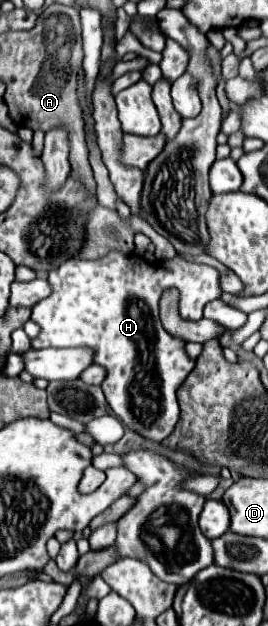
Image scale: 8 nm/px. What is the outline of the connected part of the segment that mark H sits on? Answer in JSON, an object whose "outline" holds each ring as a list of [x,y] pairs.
{"outline":[[[111,251],[95,261],[65,263],[63,267],[49,273],[51,295],[33,305],[31,319],[41,327],[39,335],[33,339],[35,349],[43,347],[89,347],[93,349],[93,363],[107,369],[107,377],[101,383],[109,407],[117,417],[143,437],[151,441],[163,441],[175,427],[179,419],[177,389],[185,377],[195,367],[195,361],[187,357],[183,345],[185,341],[171,337],[159,321],[159,299],[165,289],[179,289],[179,315],[189,321],[203,317],[203,307],[223,295],[219,285],[219,271],[205,263],[193,263],[183,257],[175,257],[161,263],[149,263],[137,255],[125,255],[121,251]]]}

